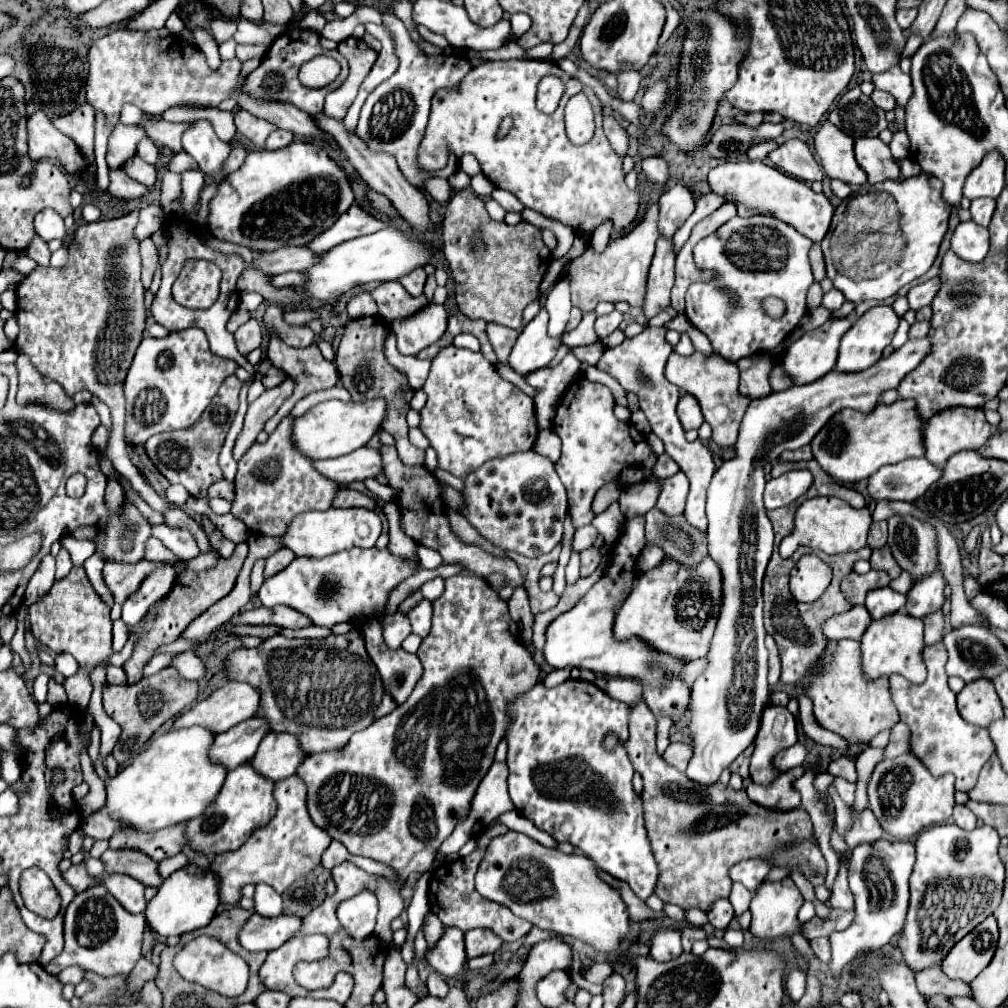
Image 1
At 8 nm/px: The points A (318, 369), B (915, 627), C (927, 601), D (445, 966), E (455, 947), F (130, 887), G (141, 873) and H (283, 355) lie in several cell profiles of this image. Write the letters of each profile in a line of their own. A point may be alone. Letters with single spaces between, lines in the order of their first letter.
A H
B
C
D E
F
G

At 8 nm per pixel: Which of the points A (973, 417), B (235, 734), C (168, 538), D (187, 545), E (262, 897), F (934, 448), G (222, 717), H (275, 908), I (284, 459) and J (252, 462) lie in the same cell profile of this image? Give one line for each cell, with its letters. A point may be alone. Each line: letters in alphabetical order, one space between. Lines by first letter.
A F
B
C D
E H
G
I J

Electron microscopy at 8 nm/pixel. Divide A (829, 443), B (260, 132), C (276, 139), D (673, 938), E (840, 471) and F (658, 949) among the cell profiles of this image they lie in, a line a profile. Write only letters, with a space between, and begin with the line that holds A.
A E
B
C
D F

